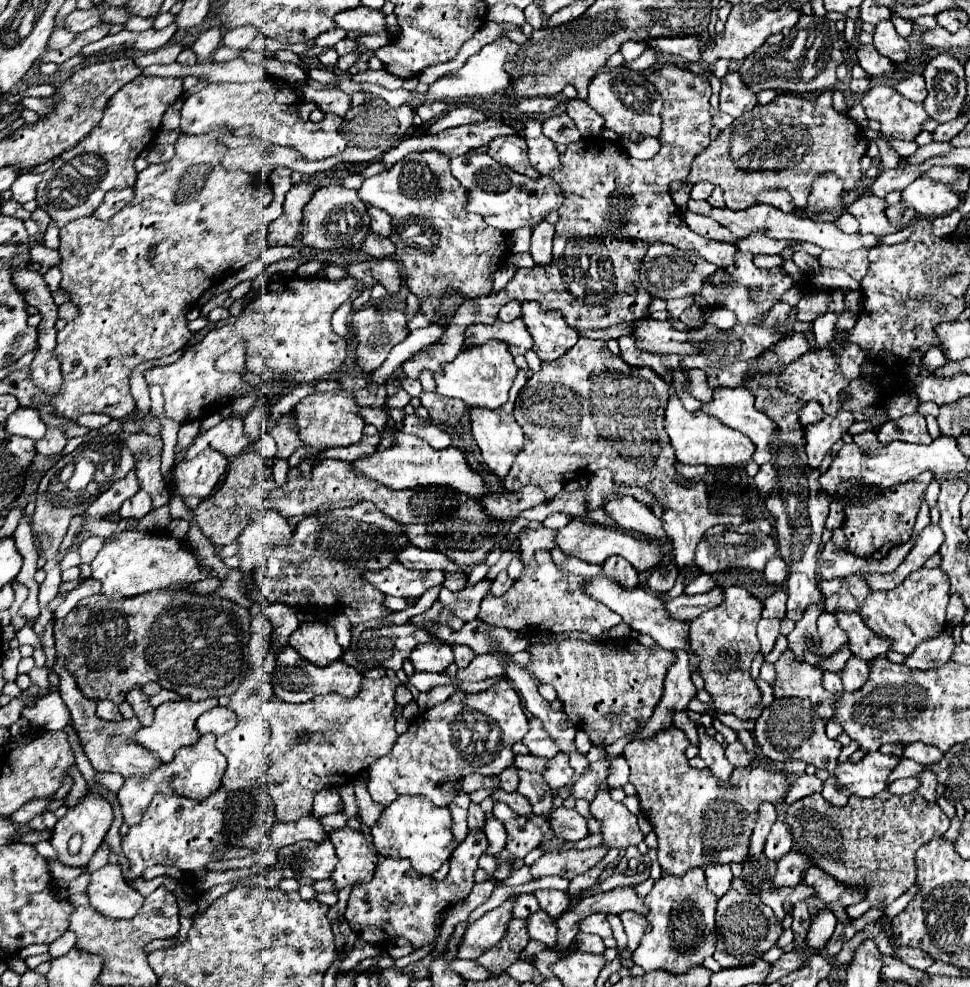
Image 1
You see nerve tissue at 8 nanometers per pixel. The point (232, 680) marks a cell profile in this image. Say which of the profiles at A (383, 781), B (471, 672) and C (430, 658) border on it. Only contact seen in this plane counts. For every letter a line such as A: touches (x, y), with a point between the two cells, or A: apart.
A: apart
B: apart
C: apart

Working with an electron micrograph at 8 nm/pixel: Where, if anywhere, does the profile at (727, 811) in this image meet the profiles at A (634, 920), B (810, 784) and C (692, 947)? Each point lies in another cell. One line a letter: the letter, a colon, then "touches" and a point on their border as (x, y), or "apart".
A: apart
B: touches (787, 789)
C: touches (684, 872)

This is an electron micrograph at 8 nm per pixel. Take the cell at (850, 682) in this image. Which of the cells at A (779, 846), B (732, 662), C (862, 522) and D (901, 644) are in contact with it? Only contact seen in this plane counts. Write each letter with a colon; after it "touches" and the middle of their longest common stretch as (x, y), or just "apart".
A: apart
B: apart
C: apart
D: apart

